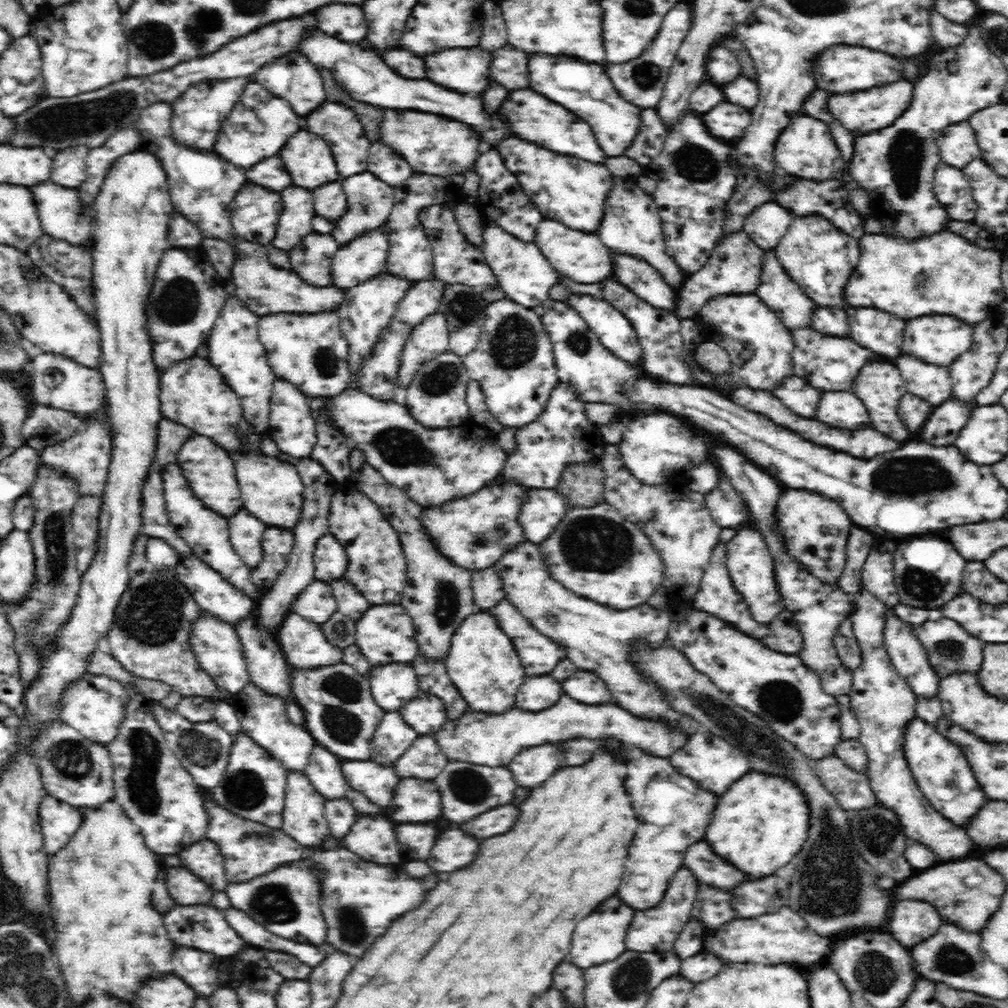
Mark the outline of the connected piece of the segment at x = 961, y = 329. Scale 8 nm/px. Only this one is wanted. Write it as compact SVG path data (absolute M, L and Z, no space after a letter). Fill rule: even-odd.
M922 316L916 320L908 320L908 328L904 328L904 348L902 354L914 356L916 359L946 367L955 362L958 354L963 354L972 344L972 325L952 316Z

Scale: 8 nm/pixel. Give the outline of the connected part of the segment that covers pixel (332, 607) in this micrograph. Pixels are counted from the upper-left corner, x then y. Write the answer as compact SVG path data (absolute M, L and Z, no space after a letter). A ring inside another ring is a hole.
M314 581L292 601L290 612L312 622L326 622L337 611L337 600L328 583Z

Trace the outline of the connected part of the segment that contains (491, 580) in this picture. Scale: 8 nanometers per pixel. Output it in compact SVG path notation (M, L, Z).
M492 567L472 572L471 589L478 611L489 611L504 599L503 579Z

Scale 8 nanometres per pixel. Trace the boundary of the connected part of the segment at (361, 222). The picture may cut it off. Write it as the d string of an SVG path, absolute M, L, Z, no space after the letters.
M367 170L345 178L342 186L348 196L348 212L346 216L343 215L342 218L333 221L334 228L330 234L340 248L344 248L344 244L350 244L354 238L360 238L362 234L366 236L366 233L382 228L395 205L393 187Z

